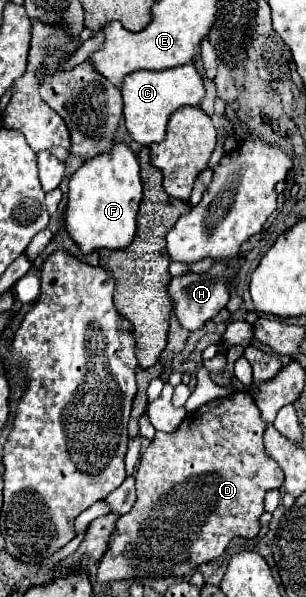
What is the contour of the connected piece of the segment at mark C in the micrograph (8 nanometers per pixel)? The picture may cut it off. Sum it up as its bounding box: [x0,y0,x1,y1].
[121,64,205,146]

